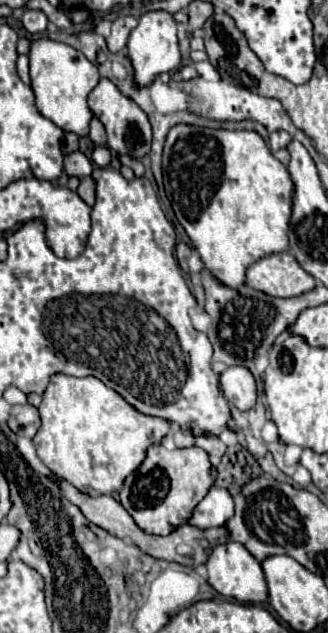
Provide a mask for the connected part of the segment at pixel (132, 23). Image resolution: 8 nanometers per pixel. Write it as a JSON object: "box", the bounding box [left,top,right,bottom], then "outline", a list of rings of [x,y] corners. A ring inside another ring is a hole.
{"box":[106,16,138,54],"outline":[[[120,16],[120,18],[116,18],[116,20],[112,22],[110,40],[106,38],[110,52],[116,54],[116,52],[120,52],[120,50],[126,48],[128,36],[130,36],[130,32],[136,28],[136,24],[138,24],[138,18],[134,18],[134,16]]]}

